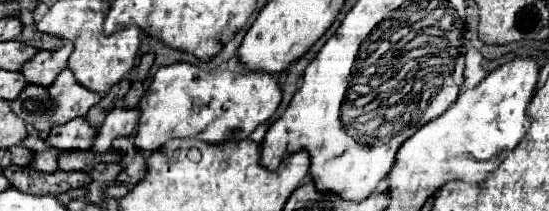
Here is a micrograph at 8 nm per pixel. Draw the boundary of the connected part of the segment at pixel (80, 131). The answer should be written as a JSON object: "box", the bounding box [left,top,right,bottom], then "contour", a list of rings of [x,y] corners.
{"box":[47,118,97,150],"contour":[[[75,118],[55,126],[47,138],[47,144],[59,150],[87,150],[93,146],[95,136],[97,128],[93,128],[85,118]]]}

